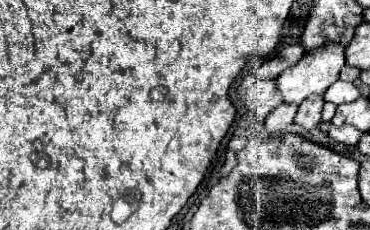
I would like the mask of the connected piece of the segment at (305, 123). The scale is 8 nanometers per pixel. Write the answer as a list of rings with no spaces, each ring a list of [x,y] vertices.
[[[307,97],[303,105],[299,105],[299,111],[295,115],[295,125],[303,131],[309,131],[321,123],[321,111],[323,111],[323,97]]]

